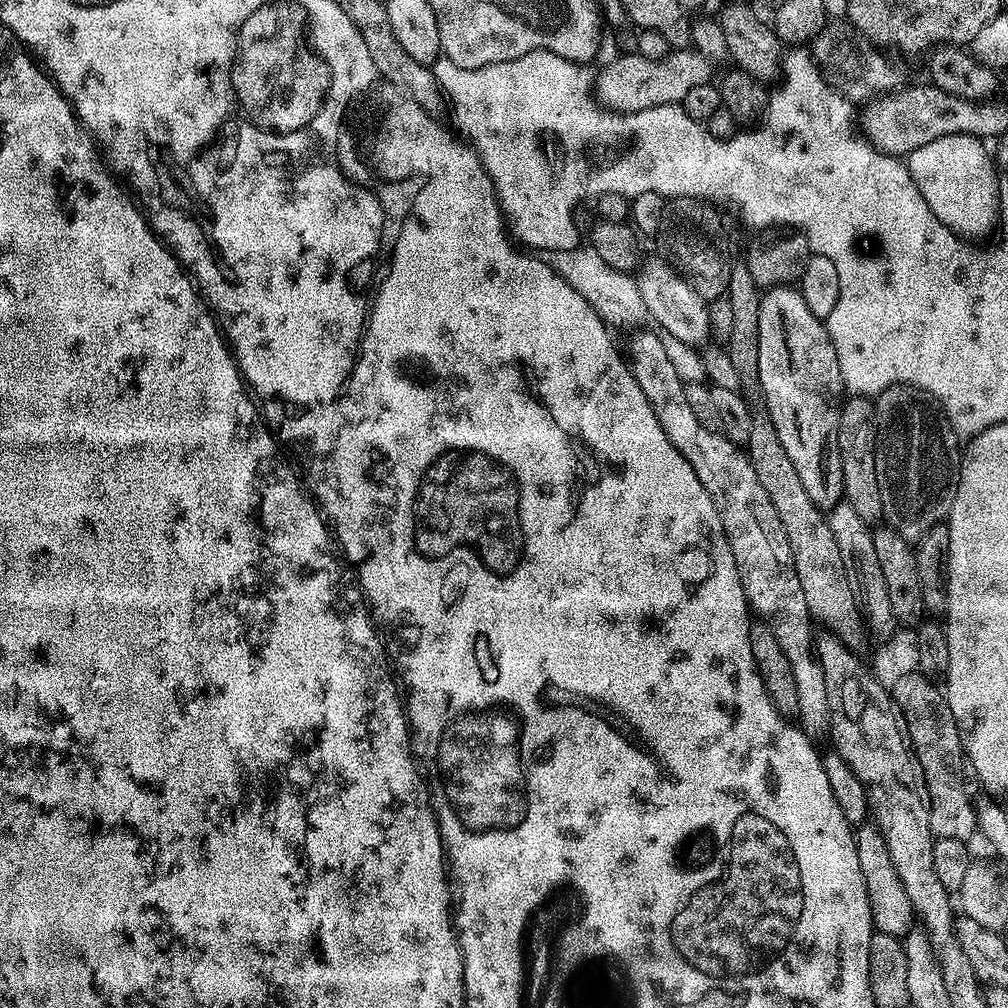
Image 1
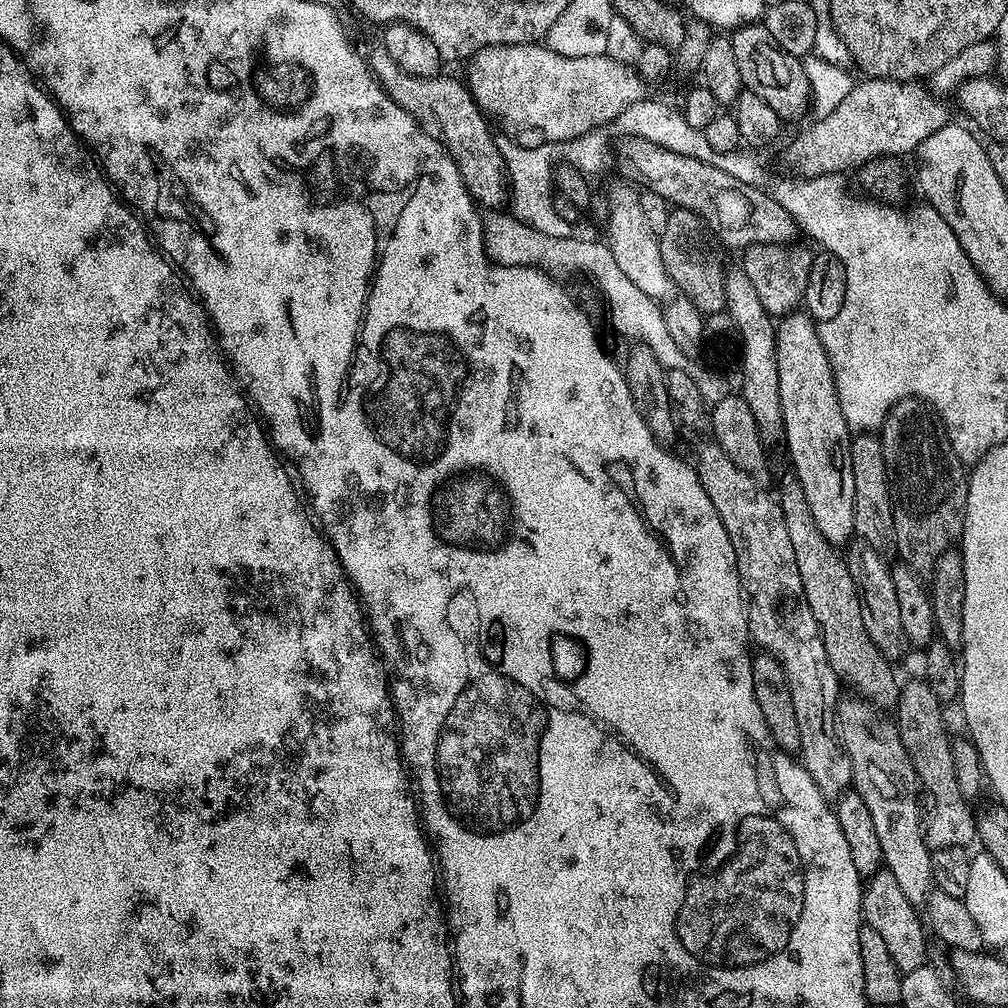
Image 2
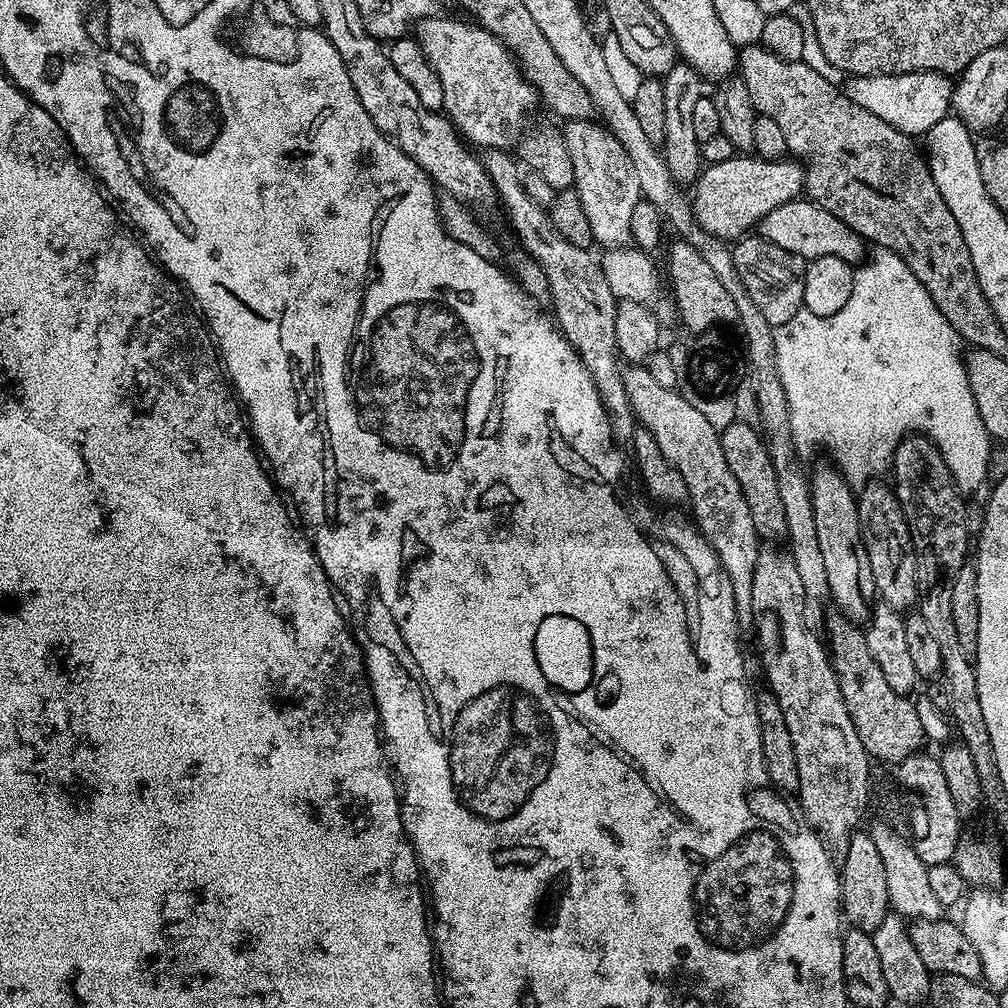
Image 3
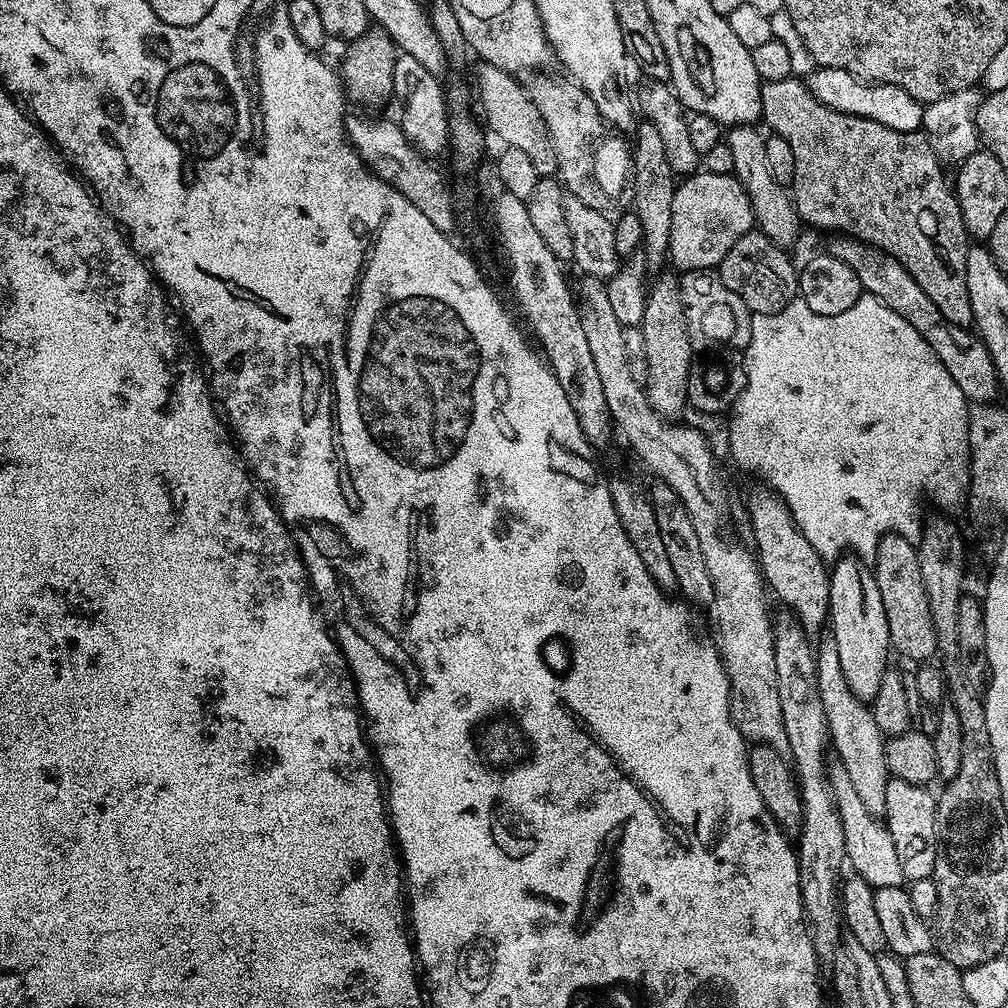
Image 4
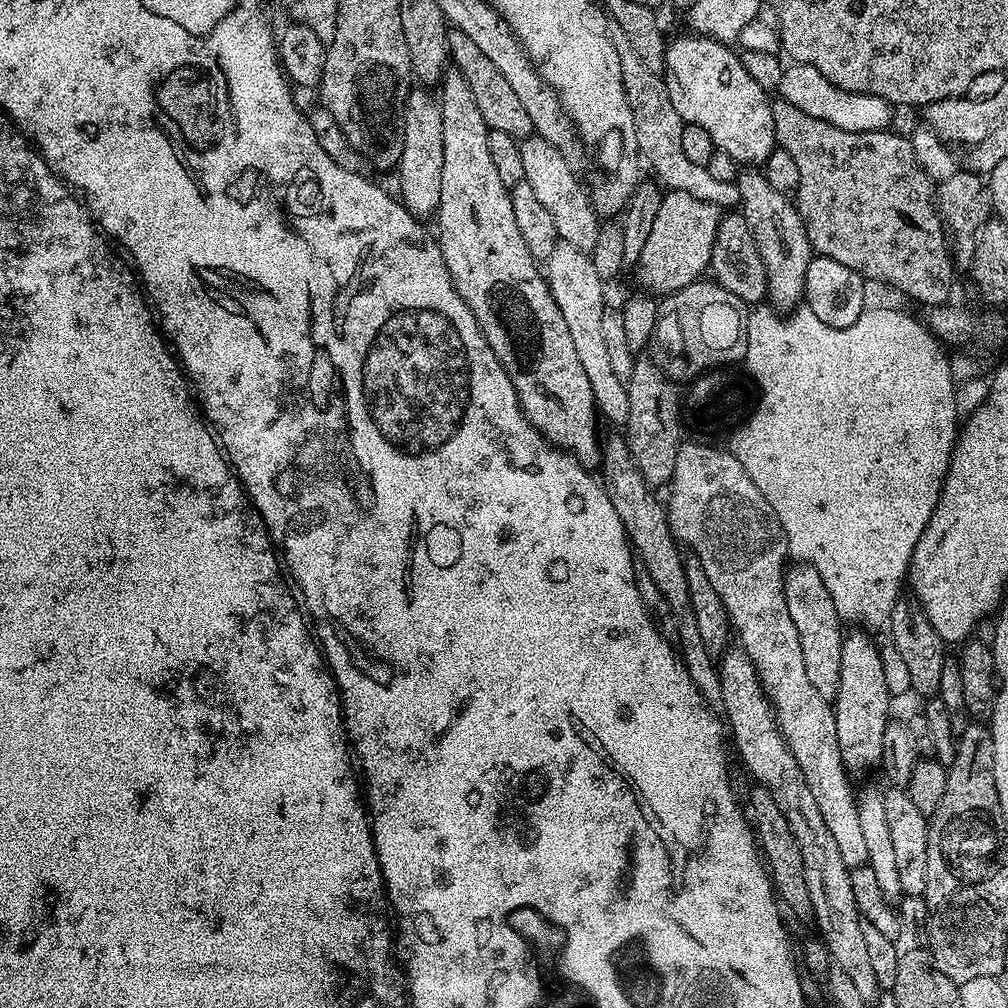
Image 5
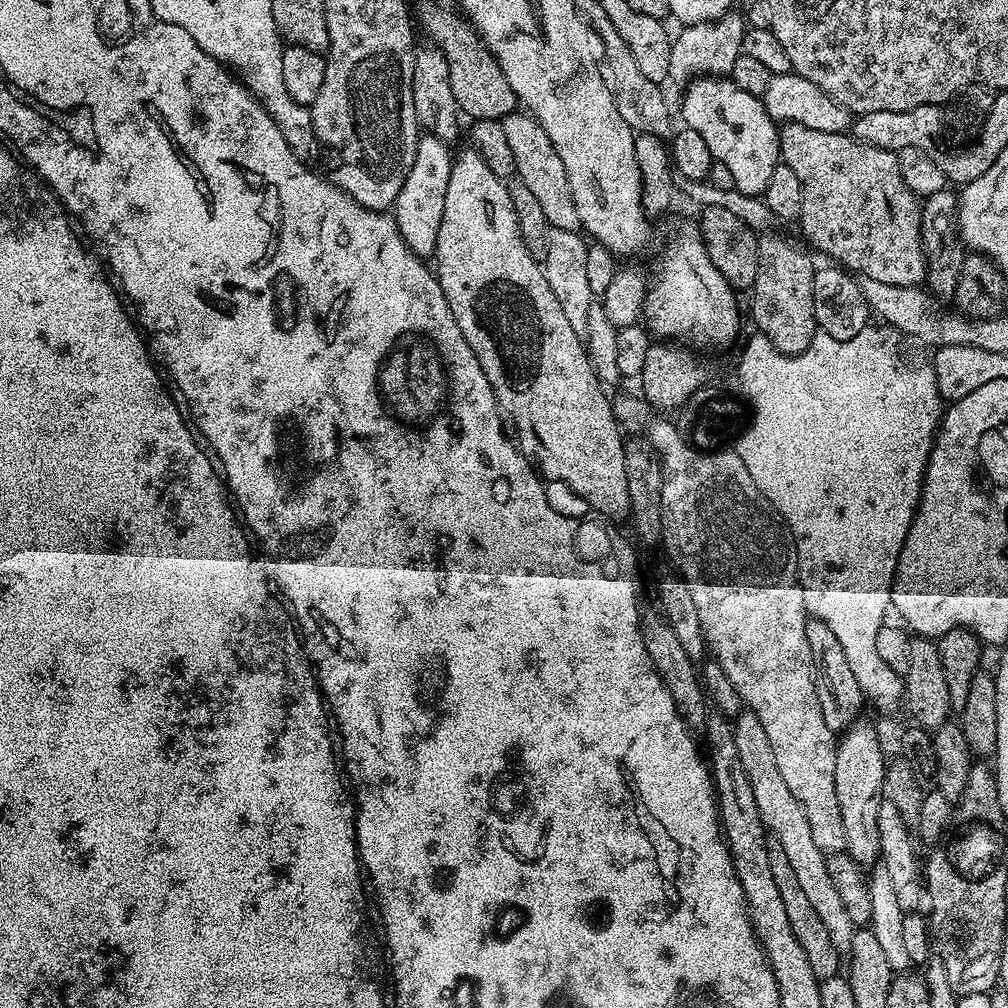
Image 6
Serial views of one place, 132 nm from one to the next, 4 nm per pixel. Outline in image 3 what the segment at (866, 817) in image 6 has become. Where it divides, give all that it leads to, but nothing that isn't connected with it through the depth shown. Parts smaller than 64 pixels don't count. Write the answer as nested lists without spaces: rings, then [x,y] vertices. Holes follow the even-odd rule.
[[[827,467],[810,480],[818,546],[822,549],[822,563],[826,566],[826,582],[831,603],[837,604],[835,607],[838,612],[846,619],[860,626],[869,619],[870,605],[877,595],[874,573],[870,571],[870,558],[866,558],[866,546],[862,542],[856,505],[857,493],[835,467]]]

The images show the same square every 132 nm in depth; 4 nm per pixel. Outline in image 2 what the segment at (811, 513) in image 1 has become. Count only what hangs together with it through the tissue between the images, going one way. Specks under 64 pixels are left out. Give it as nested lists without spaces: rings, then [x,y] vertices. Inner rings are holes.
[[[790,482],[780,493],[781,508],[786,518],[786,530],[790,531],[790,542],[795,549],[798,572],[802,579],[803,594],[810,606],[814,620],[818,622],[823,636],[826,656],[834,670],[836,679],[845,689],[853,688],[861,700],[869,701],[881,710],[895,709],[900,701],[901,681],[896,681],[893,661],[888,660],[874,646],[870,634],[863,625],[860,595],[849,572],[847,561],[838,554],[839,549],[826,541],[821,530],[815,525],[809,503],[800,485]]]

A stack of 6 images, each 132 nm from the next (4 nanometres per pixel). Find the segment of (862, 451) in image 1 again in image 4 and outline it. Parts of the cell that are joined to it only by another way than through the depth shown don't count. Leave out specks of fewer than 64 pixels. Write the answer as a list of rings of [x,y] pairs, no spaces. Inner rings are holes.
[[[889,532],[883,536],[876,548],[874,575],[878,590],[882,594],[882,606],[886,610],[886,622],[890,626],[890,642],[895,651],[909,656],[915,662],[928,662],[937,655],[934,618],[930,614],[930,602],[926,596],[926,586],[922,586],[920,553],[913,541]]]

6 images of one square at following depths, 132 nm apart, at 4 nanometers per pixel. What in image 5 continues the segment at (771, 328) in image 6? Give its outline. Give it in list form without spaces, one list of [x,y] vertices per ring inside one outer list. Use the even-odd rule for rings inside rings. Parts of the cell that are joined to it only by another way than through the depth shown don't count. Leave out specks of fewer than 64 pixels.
[[[741,171],[737,175],[735,184],[738,186],[740,195],[739,211],[746,218],[746,226],[750,226],[750,234],[766,266],[767,299],[773,309],[795,309],[804,299],[806,266],[810,266],[814,255],[812,243],[806,234],[806,226],[800,217],[800,211],[785,193],[774,190],[774,186],[766,182],[763,171]]]

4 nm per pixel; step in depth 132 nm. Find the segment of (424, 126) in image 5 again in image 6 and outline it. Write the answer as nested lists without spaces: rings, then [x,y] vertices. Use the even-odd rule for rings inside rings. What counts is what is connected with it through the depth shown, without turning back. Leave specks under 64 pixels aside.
[[[421,135],[414,150],[414,166],[398,190],[394,205],[396,225],[412,253],[421,258],[428,258],[435,253],[438,242],[438,226],[442,226],[442,210],[446,207],[446,182],[450,182],[450,170],[454,159],[448,153],[449,145],[437,136]]]

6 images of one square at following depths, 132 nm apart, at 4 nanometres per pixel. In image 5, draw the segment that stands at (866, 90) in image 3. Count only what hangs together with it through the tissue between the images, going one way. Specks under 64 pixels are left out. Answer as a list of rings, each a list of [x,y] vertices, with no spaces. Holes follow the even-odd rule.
[[[795,62],[789,63],[782,74],[782,82],[778,89],[779,99],[790,102],[790,106],[798,106],[810,118],[818,118],[822,122],[830,122],[838,126],[838,130],[851,132],[882,132],[889,127],[892,120],[893,105],[887,100],[858,94],[850,90],[842,90],[822,74],[822,70],[814,70],[814,66],[806,66]]]

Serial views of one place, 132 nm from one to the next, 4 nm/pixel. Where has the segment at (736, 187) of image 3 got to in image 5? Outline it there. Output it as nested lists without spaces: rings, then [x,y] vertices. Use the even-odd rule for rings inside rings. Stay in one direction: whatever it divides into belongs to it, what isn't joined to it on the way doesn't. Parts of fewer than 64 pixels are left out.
[[[665,191],[654,226],[646,237],[646,246],[642,246],[642,254],[634,265],[636,276],[644,287],[641,289],[661,298],[671,296],[701,279],[712,263],[714,238],[718,234],[721,215],[722,209],[717,204],[702,202],[702,198],[694,198],[691,194]]]

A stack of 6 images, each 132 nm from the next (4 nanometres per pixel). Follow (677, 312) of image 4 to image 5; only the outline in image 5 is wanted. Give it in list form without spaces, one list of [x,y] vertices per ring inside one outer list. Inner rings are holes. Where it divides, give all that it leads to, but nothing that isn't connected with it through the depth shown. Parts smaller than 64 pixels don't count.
[[[640,356],[634,361],[631,378],[626,382],[630,414],[624,425],[624,437],[631,456],[649,487],[665,487],[672,479],[677,450],[682,443],[682,406],[673,381],[652,361]]]

